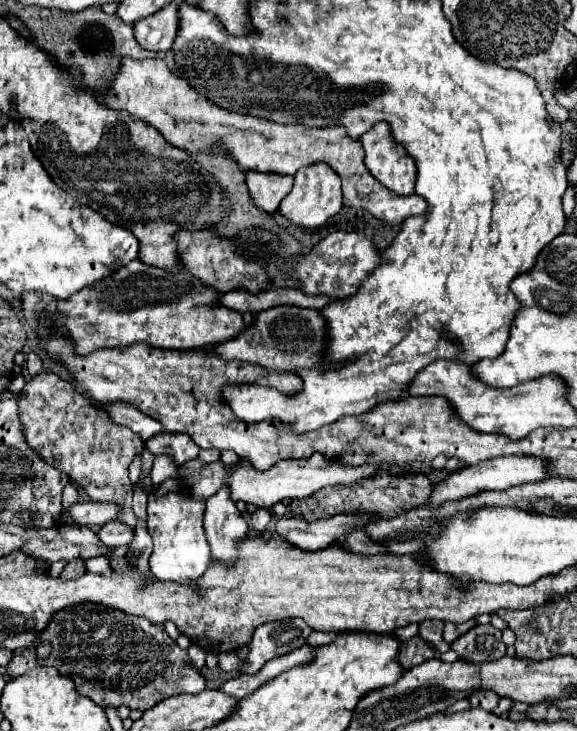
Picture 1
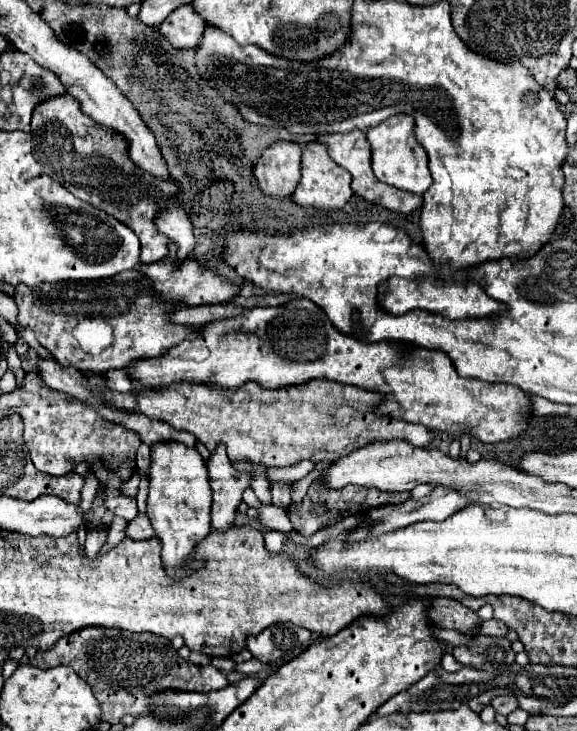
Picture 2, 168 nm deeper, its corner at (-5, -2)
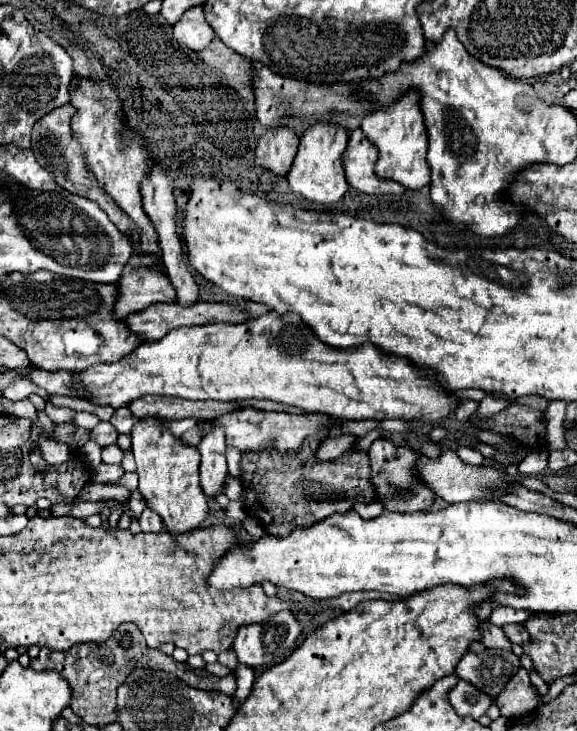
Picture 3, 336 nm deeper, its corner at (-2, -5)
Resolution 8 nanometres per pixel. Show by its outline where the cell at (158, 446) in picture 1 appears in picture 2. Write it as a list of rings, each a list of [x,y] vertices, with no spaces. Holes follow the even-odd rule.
[[[94,407],[94,411],[102,415],[102,419],[110,419],[112,423],[122,423],[122,427],[130,427],[130,431],[138,431],[138,435],[142,435],[142,441],[150,443],[150,447],[164,441],[178,441],[186,447],[196,445],[194,435],[190,435],[188,431],[178,431],[168,423],[142,415],[140,411],[134,411],[130,415],[118,415],[118,411],[110,411],[110,407]]]

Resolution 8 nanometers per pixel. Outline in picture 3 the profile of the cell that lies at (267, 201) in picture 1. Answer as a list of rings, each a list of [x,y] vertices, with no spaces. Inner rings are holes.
[[[289,128],[267,130],[255,148],[255,164],[277,176],[287,176],[297,154],[299,138]]]

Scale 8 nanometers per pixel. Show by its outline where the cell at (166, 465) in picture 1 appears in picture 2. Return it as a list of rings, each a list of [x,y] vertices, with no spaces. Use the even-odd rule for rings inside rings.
[[[156,443],[150,453],[148,471],[148,517],[156,529],[156,537],[162,541],[162,561],[170,577],[186,577],[186,559],[194,551],[196,543],[210,533],[210,507],[212,491],[208,485],[208,471],[204,459],[194,447],[182,443]]]

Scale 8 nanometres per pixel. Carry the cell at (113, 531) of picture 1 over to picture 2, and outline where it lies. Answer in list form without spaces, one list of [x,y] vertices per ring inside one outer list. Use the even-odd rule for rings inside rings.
[[[138,513],[138,517],[128,523],[128,537],[130,539],[150,539],[150,537],[154,537],[152,523],[144,513]]]

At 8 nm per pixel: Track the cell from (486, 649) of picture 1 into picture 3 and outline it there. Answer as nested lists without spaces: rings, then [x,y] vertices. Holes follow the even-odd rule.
[[[511,650],[467,652],[457,664],[457,676],[497,698],[503,686],[519,670],[519,658]]]

